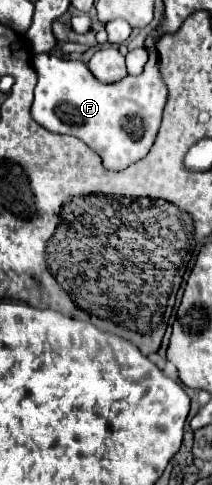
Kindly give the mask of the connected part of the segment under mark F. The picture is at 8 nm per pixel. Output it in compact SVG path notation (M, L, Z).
M156 49L150 51L148 63L140 75L126 75L116 83L94 81L88 65L78 59L64 59L56 53L42 53L34 57L38 73L36 99L32 117L52 133L74 135L90 145L102 159L102 165L112 171L122 171L138 159L146 157L166 103L166 83L158 67Z

